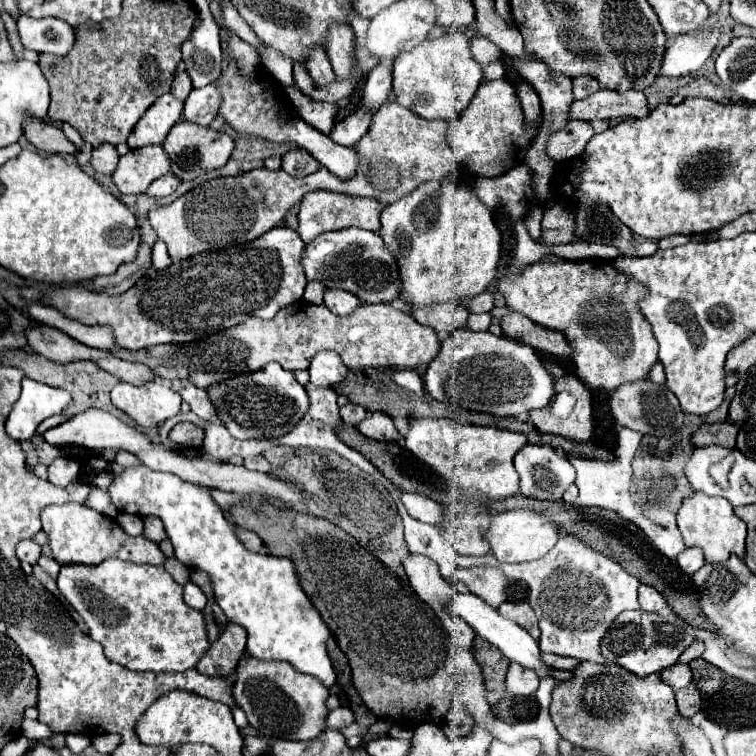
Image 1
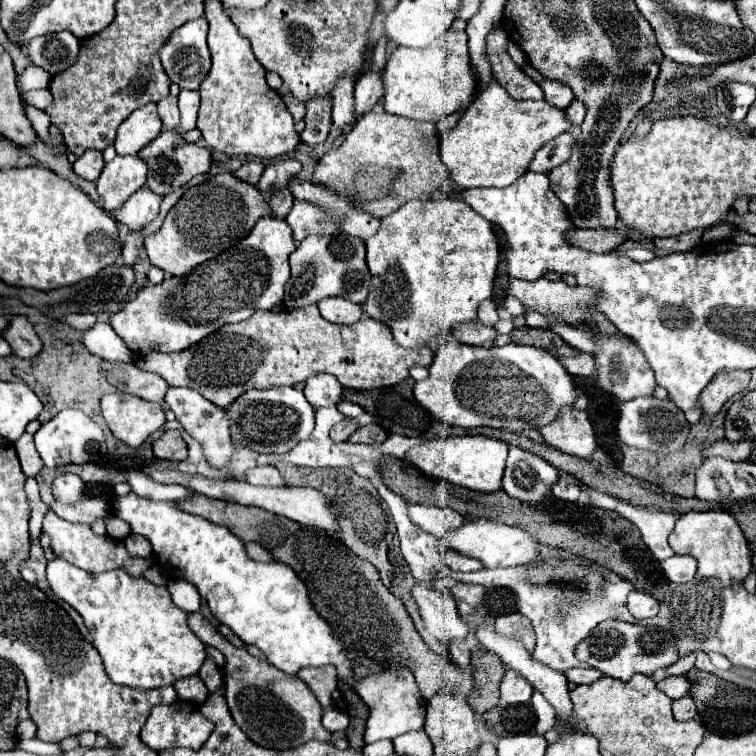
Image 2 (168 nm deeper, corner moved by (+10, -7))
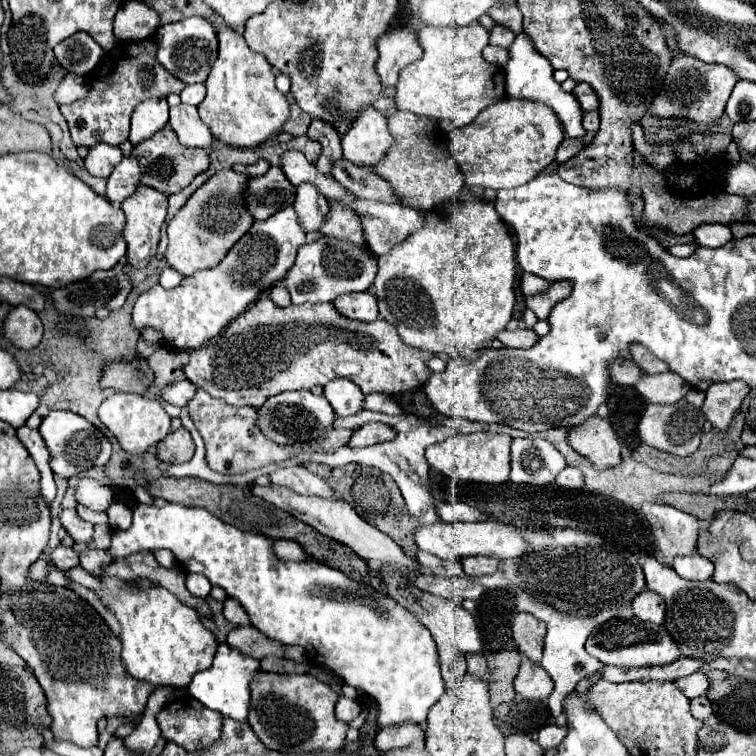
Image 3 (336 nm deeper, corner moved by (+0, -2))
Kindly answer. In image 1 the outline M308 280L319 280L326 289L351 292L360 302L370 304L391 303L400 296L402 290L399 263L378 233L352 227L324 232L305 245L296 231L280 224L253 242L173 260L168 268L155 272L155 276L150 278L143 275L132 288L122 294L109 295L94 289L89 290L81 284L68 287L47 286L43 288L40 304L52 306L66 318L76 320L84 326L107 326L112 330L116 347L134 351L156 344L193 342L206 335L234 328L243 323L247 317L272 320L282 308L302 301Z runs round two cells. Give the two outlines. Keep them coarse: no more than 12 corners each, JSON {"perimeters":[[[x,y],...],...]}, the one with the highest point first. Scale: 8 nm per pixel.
{"perimeters":[[[280,224],[173,260],[122,294],[43,288],[130,351],[272,320],[302,301],[305,246]],[[378,233],[319,234],[305,246],[308,280],[391,303],[400,266]]]}

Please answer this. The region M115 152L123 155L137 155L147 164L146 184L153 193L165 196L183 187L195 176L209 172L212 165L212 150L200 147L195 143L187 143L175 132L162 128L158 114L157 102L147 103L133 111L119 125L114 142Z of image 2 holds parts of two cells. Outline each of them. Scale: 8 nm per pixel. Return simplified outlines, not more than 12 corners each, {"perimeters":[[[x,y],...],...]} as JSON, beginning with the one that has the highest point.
{"perimeters":[[[157,102],[119,125],[115,152],[137,155],[161,133]],[[161,133],[137,157],[165,196],[209,172],[212,150]]]}

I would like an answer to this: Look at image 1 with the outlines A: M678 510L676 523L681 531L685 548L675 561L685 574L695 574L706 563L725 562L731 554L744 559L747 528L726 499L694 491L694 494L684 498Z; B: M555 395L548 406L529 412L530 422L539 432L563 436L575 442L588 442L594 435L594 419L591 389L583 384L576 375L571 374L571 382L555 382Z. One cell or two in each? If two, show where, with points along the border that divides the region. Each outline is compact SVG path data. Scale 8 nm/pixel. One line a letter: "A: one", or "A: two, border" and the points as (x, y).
A: two, border (685, 547), (697, 546), (702, 551), (706, 562)
B: one

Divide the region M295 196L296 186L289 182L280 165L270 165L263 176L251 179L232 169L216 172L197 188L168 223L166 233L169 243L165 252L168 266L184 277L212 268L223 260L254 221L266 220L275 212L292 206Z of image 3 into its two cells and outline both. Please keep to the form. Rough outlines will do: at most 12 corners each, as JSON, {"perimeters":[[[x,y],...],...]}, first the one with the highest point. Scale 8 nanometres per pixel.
{"perimeters":[[[280,165],[248,179],[244,195],[257,222],[292,206],[296,186]],[[216,172],[168,223],[168,266],[223,260],[254,223],[248,177]]]}

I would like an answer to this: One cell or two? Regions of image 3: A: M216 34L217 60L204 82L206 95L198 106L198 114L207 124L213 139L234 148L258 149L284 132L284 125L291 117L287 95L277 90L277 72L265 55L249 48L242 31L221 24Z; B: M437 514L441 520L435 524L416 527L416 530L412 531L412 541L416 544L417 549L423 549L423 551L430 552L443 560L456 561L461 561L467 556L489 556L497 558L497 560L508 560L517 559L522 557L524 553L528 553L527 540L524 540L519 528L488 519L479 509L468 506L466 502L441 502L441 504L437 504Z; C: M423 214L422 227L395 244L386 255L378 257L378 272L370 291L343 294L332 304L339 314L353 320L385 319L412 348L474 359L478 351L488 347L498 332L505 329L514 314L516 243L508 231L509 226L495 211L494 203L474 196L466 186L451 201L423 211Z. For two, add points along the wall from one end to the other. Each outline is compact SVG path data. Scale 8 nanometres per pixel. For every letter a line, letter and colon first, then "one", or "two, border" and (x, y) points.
A: one
B: two, border (487, 519), (478, 521), (457, 520), (452, 522), (441, 520)
C: two, border (371, 290), (371, 293), (376, 298), (377, 311), (380, 316)

